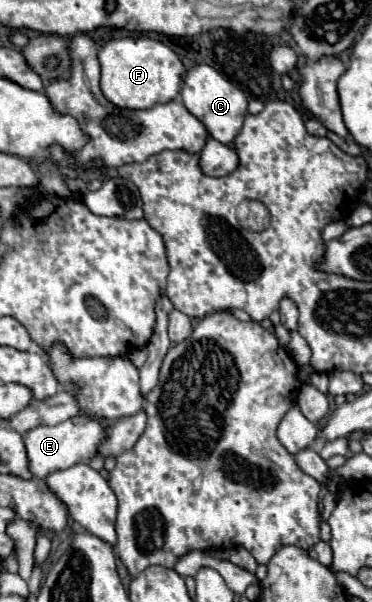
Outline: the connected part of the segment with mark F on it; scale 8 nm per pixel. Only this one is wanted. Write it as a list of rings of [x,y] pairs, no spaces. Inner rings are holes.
[[[126,36],[110,40],[98,54],[102,66],[102,94],[118,108],[146,110],[174,100],[180,92],[184,64],[160,40],[148,36]]]

